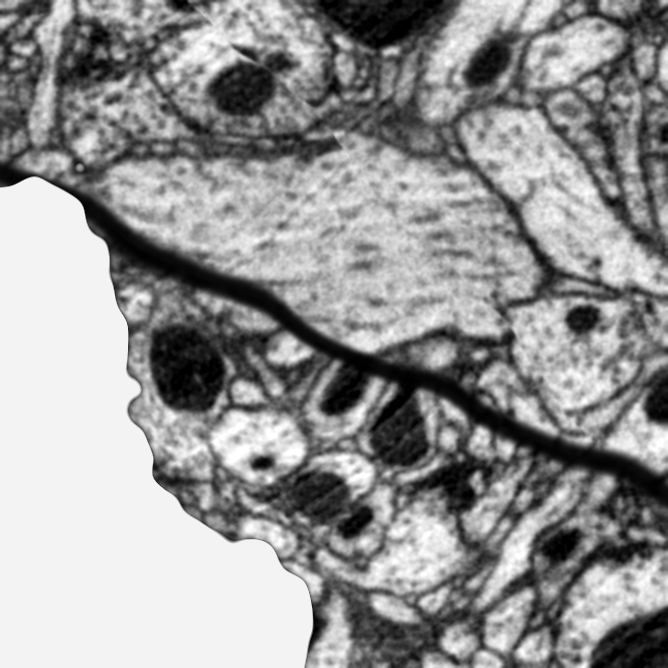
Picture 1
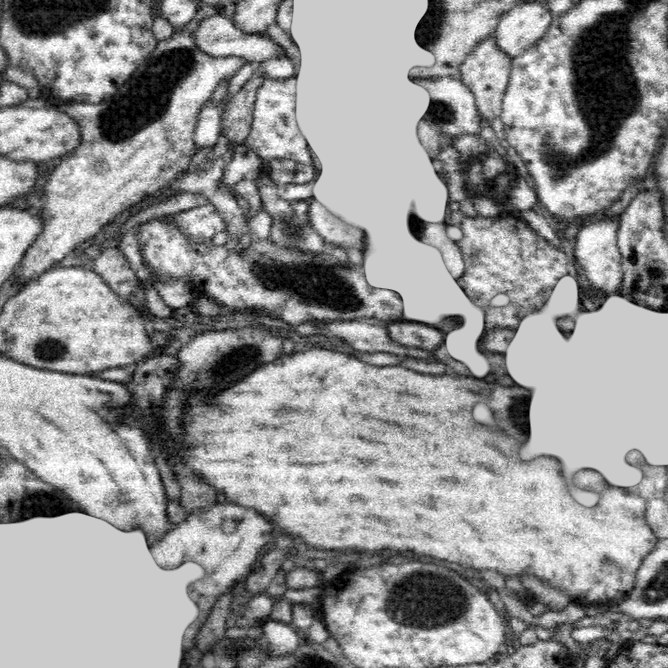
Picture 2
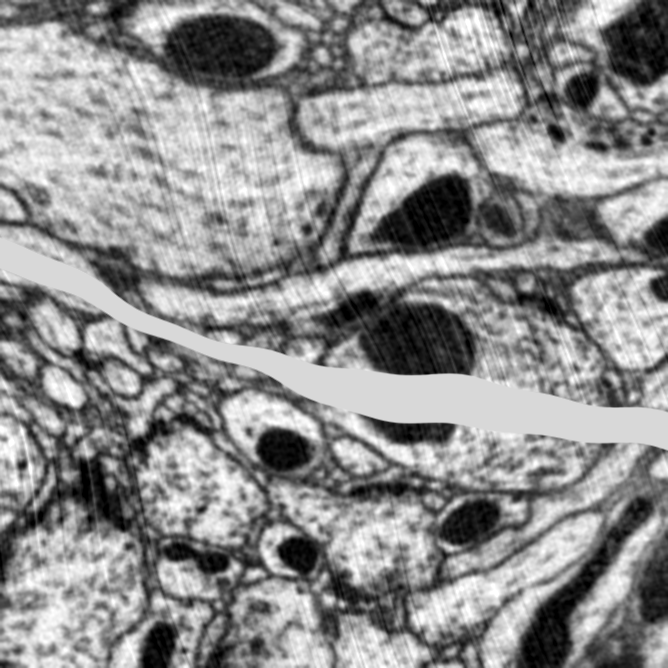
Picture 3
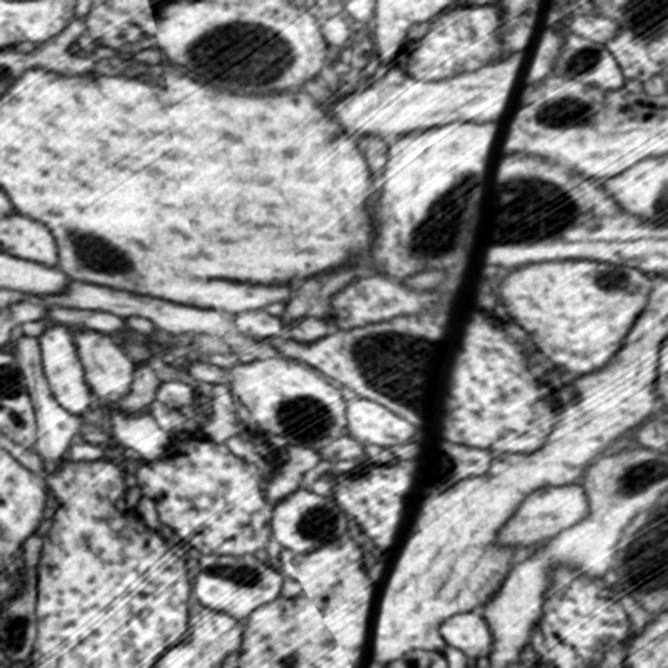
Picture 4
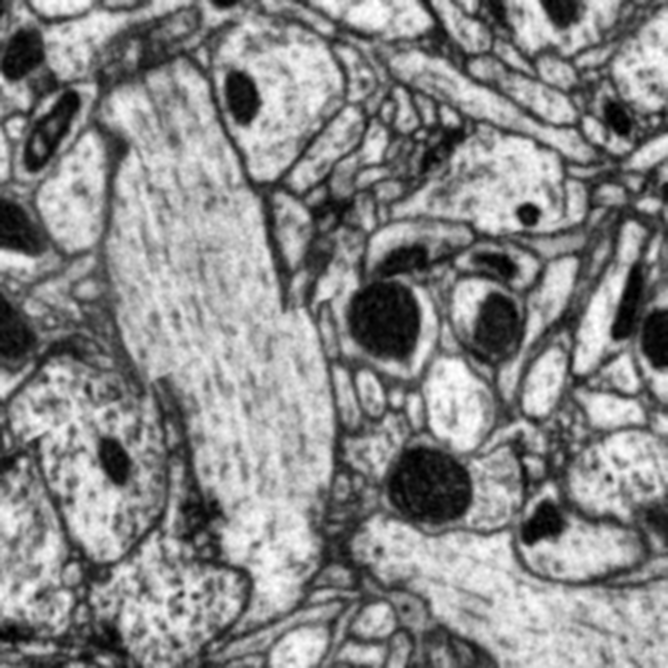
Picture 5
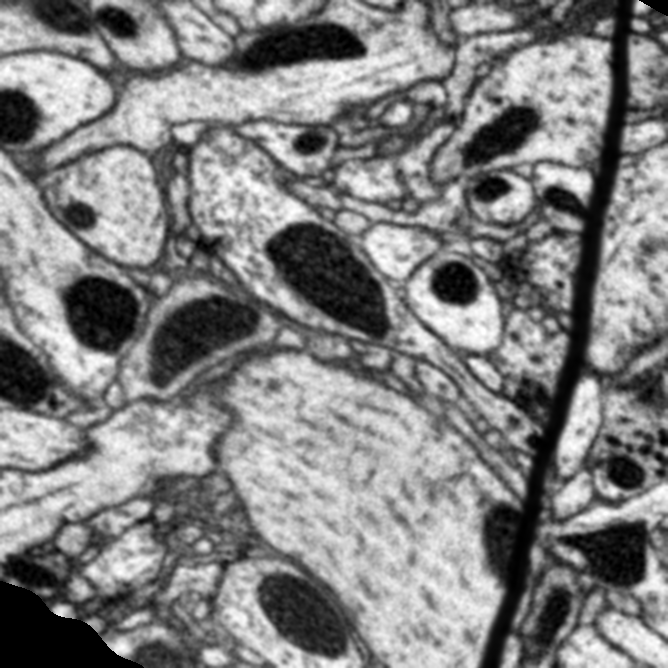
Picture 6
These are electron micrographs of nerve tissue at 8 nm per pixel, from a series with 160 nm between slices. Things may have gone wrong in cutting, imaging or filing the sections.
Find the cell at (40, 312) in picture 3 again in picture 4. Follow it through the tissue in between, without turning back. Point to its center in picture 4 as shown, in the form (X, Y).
(61, 366)

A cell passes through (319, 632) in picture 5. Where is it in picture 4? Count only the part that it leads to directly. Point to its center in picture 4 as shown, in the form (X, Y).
(30, 240)

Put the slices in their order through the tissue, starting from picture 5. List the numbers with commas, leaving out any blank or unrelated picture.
5, 1, 2, 6, 4, 3

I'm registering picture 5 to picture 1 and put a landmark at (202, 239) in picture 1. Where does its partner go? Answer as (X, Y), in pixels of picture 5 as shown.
(249, 501)

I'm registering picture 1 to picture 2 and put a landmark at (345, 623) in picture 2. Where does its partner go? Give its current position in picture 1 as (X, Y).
(299, 47)

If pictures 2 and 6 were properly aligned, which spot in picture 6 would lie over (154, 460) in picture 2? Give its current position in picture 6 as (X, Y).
(123, 362)

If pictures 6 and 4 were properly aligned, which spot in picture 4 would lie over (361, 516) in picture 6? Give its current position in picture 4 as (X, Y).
(259, 181)

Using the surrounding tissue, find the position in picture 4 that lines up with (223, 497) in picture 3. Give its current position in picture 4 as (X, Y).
(252, 504)

